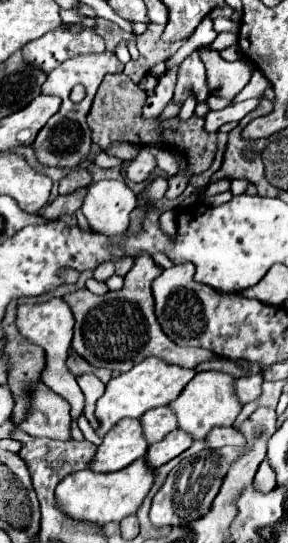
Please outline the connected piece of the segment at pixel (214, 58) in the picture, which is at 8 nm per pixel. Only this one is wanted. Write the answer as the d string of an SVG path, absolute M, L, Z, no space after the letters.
M210 46L196 48L200 54L200 60L206 66L206 78L208 78L208 90L212 96L232 100L250 80L252 68L244 60L226 62L220 52L210 50Z

